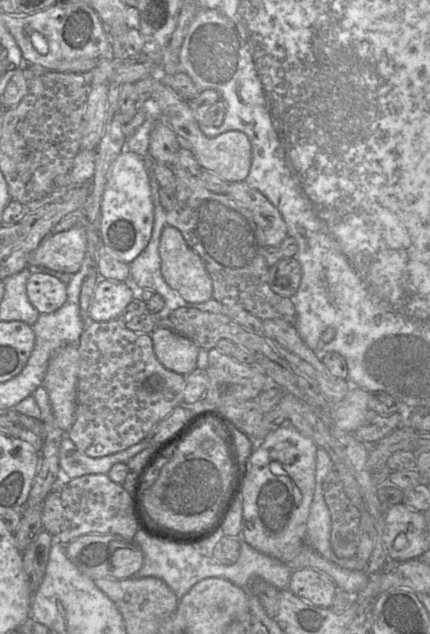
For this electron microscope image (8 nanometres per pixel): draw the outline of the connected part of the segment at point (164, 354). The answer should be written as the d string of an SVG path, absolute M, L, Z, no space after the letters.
M162 326L150 335L156 358L166 369L187 375L196 368L200 347L194 341Z

